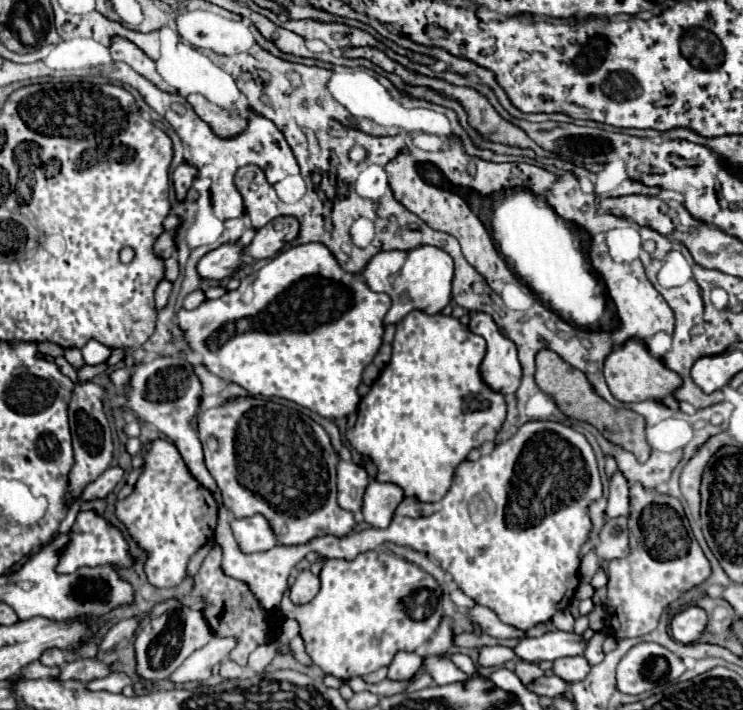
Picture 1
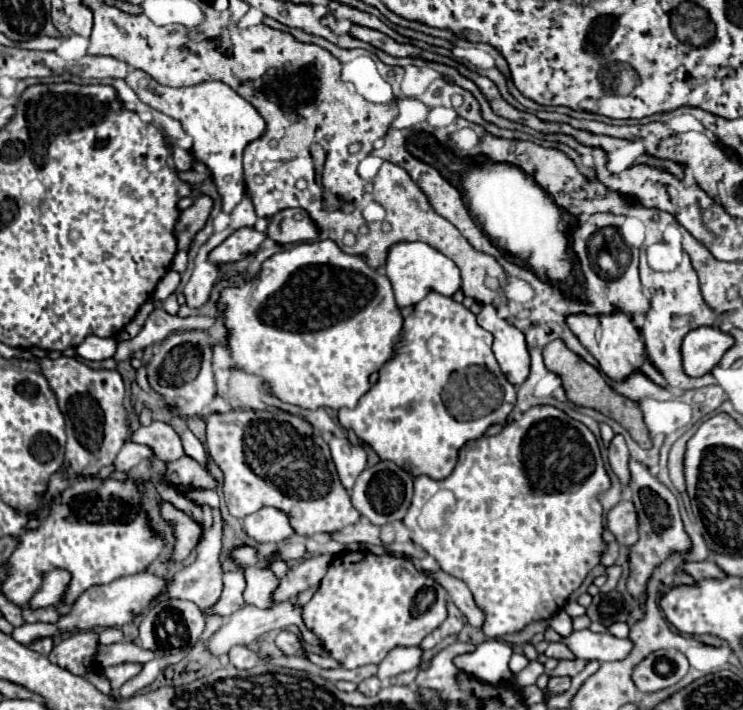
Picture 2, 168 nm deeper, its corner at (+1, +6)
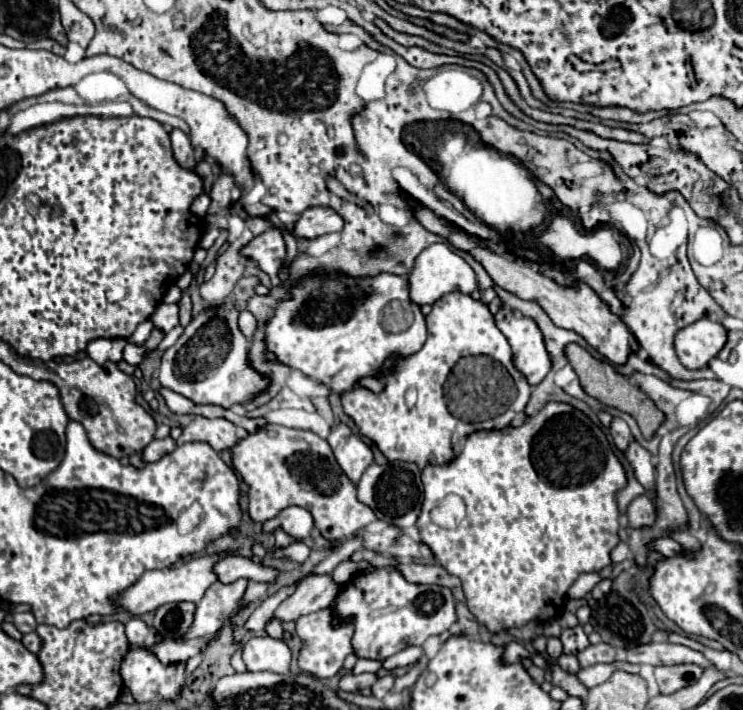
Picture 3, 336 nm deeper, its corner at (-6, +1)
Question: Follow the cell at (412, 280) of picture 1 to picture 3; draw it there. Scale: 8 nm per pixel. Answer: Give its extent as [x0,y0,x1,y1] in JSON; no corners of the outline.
[410,243,478,305]

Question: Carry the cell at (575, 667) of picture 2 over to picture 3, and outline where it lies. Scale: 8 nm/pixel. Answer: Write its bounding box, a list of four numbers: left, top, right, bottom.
[578,643,616,667]

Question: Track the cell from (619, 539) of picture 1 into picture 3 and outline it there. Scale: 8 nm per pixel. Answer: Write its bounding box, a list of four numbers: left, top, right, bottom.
[628,495,656,527]

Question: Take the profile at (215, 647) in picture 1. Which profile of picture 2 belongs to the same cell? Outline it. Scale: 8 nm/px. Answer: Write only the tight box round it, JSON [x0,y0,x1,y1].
[207,602,301,658]

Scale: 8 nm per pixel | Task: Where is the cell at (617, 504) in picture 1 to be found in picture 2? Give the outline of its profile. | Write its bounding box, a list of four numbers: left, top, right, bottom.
[609,436,629,488]

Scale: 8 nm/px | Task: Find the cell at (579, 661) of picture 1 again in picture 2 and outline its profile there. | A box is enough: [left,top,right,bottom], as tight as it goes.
[545,642,575,660]

